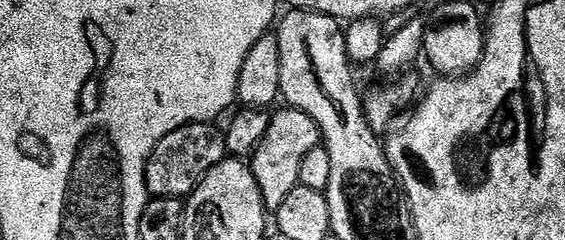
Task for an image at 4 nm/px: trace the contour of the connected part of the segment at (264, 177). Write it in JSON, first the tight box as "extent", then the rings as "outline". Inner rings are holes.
{"extent":[250,108,322,211],"outline":[[[277,108],[272,113],[270,127],[266,135],[262,135],[262,143],[258,143],[250,158],[252,174],[262,191],[264,204],[272,211],[282,207],[286,195],[290,195],[290,191],[294,191],[300,184],[302,159],[306,159],[307,152],[322,141],[320,129],[314,123],[314,119],[310,119],[310,115],[306,115],[300,109],[283,108]]]}

